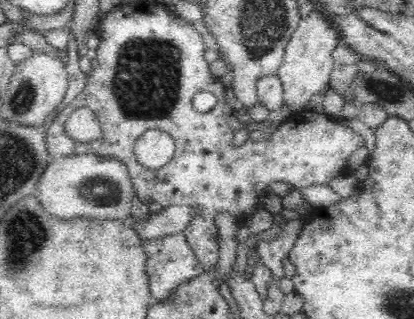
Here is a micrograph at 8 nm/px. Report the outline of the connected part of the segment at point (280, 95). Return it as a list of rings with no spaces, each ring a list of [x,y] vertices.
[[[278,75],[260,78],[256,84],[256,93],[258,93],[260,104],[266,106],[268,111],[270,111],[270,117],[264,122],[252,122],[249,128],[258,130],[264,124],[282,125],[288,114],[282,106],[284,103],[284,89],[282,88],[282,81],[278,78]]]

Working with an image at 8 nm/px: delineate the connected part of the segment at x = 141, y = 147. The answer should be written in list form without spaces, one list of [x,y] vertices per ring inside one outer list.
[[[150,130],[138,138],[134,152],[137,161],[145,168],[160,169],[172,160],[175,143],[170,134],[160,130]]]

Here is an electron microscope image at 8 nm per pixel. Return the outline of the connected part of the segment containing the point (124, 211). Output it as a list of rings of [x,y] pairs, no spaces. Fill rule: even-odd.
[[[96,154],[53,155],[36,194],[42,207],[58,218],[129,221],[133,207],[133,184],[122,161]]]

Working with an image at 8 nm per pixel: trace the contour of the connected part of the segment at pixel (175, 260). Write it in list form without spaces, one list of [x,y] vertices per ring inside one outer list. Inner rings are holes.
[[[184,233],[158,237],[148,240],[143,246],[146,258],[146,275],[151,290],[152,301],[164,302],[175,294],[175,288],[187,280],[204,273],[197,256],[191,250]]]

